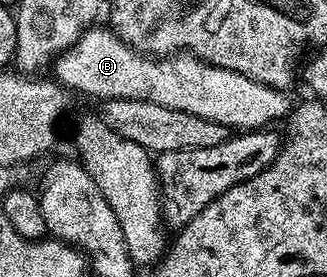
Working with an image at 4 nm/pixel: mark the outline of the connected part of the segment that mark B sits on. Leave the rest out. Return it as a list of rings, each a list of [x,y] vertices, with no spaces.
[[[98,28],[82,33],[77,43],[58,54],[52,66],[53,76],[75,94],[87,93],[112,101],[151,101],[176,111],[188,111],[188,115],[200,115],[200,119],[212,119],[212,123],[220,123],[231,131],[258,131],[269,126],[269,121],[289,118],[292,112],[289,92],[210,65],[192,53],[160,58],[143,55],[125,45],[113,29]]]

